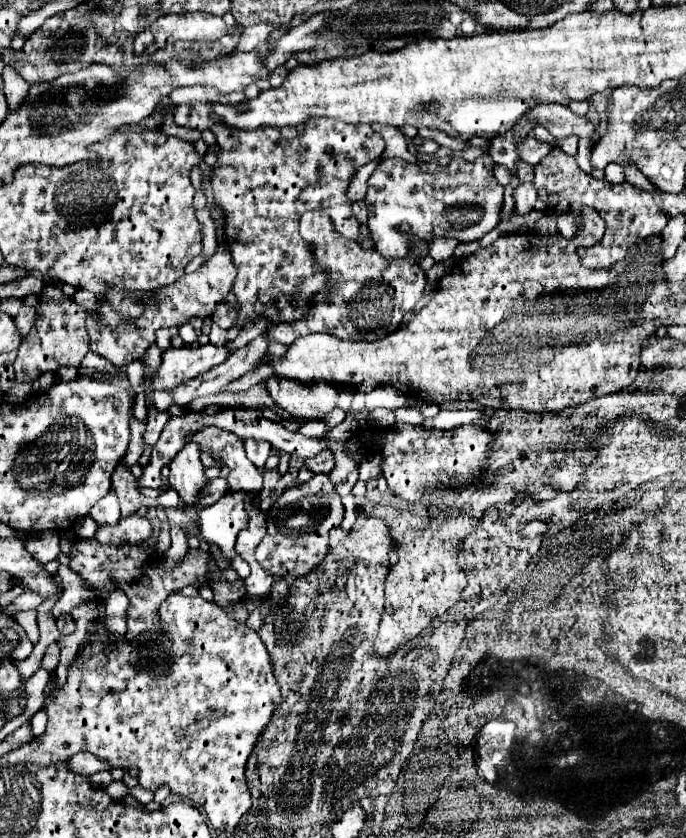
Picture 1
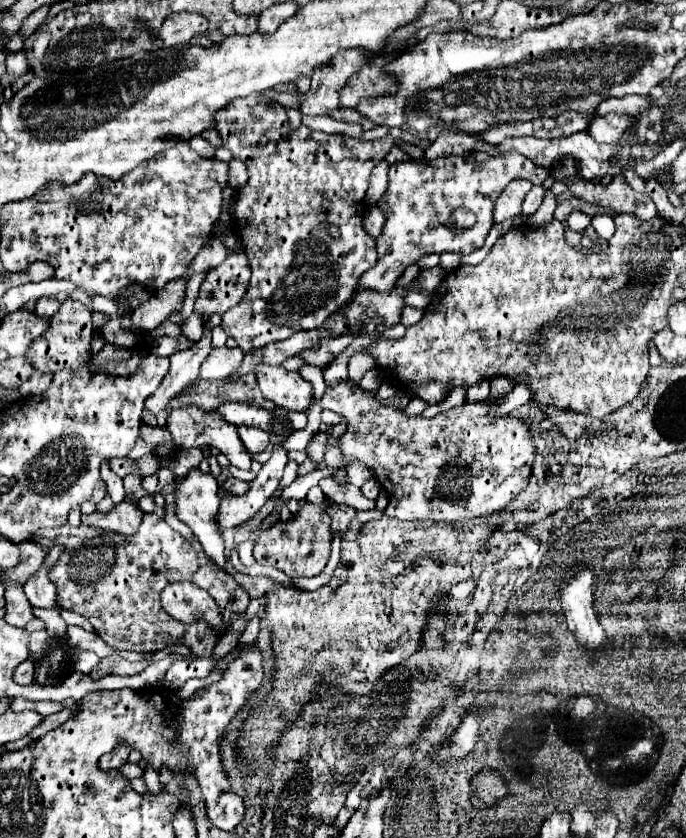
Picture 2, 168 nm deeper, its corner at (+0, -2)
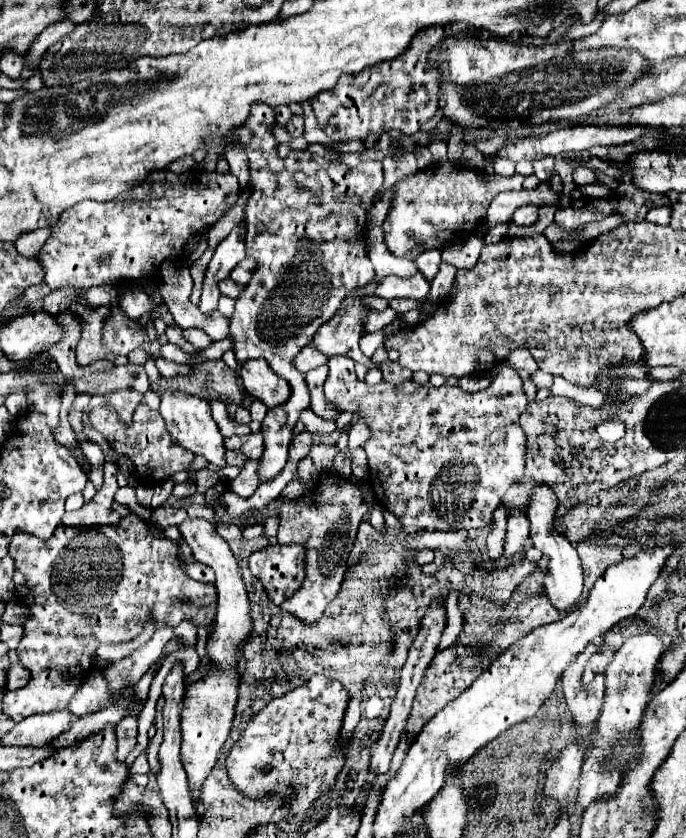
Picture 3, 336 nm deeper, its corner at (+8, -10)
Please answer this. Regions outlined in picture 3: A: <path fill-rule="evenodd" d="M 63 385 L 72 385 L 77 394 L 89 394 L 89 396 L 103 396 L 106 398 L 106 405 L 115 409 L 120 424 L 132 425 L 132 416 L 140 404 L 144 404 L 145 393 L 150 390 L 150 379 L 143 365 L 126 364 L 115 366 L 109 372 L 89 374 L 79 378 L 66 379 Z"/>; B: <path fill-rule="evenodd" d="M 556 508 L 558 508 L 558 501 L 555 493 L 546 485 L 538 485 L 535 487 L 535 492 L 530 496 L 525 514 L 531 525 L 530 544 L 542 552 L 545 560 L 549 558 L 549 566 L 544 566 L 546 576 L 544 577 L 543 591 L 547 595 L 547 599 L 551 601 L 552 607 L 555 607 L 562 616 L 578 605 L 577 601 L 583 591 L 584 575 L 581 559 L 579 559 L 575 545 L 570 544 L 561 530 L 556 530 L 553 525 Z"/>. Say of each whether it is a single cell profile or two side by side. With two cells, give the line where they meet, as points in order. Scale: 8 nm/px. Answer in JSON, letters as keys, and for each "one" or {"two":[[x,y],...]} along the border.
{"A":"one","B":"one"}

